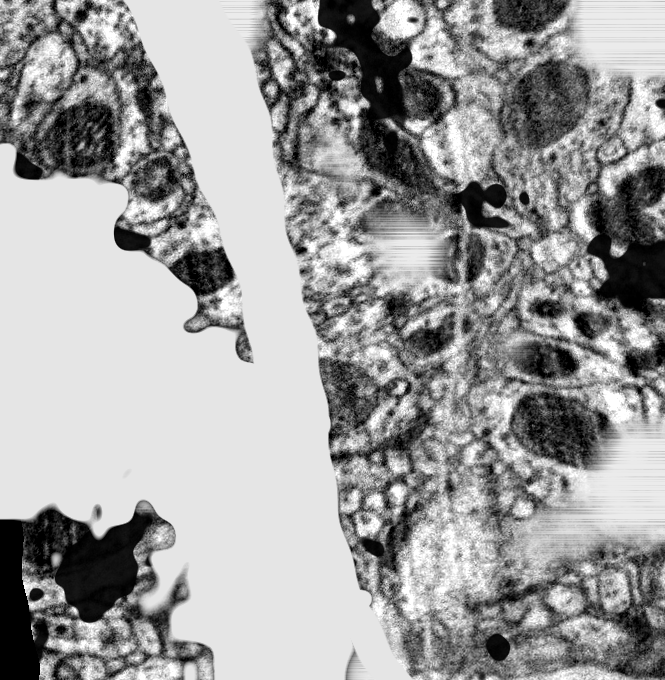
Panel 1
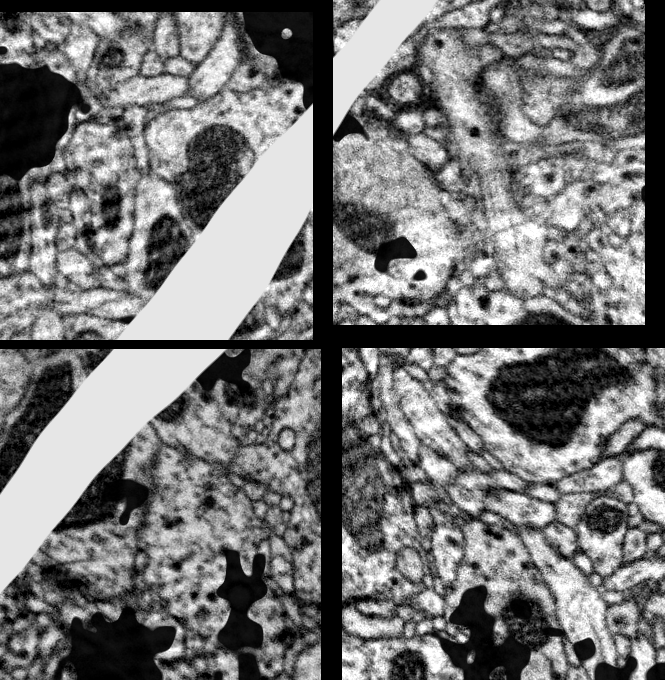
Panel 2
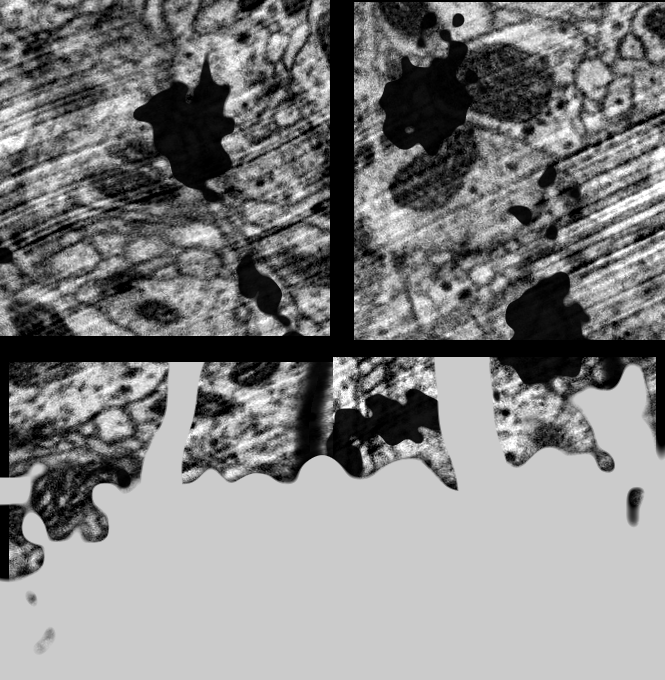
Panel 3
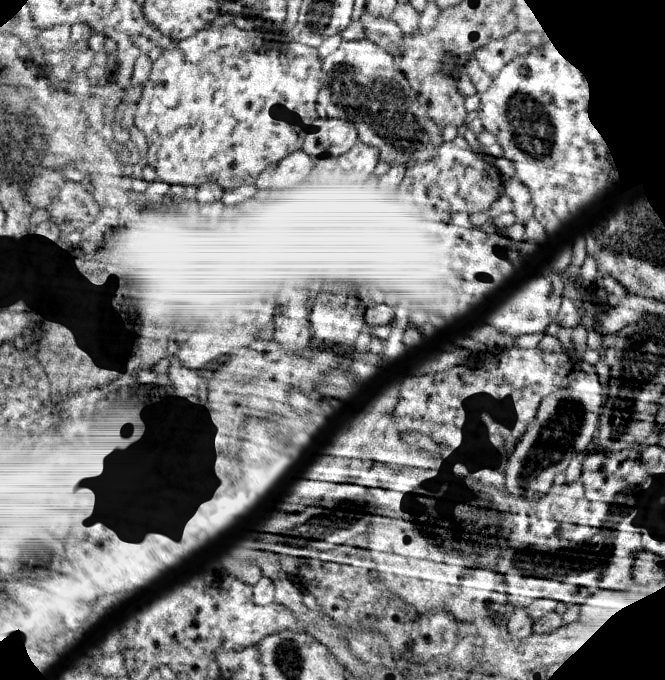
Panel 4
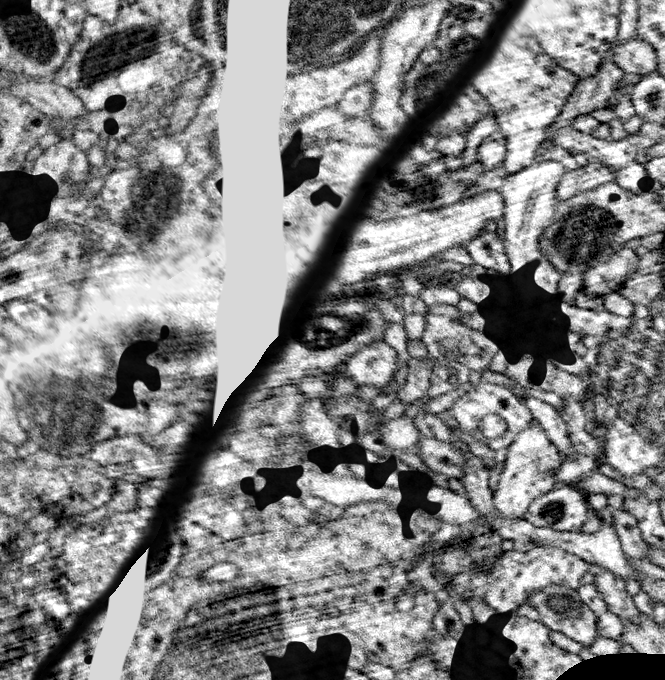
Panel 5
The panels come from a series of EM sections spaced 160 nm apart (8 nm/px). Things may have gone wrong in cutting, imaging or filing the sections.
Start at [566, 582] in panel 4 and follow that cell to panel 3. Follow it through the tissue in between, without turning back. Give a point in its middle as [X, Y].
[264, 403]

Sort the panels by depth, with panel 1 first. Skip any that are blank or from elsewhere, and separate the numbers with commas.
1, 2, 3, 4, 5

